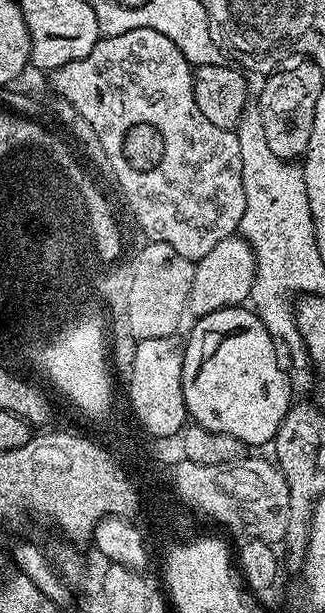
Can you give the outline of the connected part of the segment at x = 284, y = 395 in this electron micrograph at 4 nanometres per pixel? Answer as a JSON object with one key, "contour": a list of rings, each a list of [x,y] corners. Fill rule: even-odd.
{"contour":[[[240,306],[224,307],[210,315],[202,315],[194,323],[197,324],[189,340],[186,338],[183,343],[183,401],[188,418],[203,429],[239,437],[249,449],[272,444],[279,433],[279,425],[283,425],[283,417],[287,417],[295,402],[295,388],[275,357],[275,345],[271,345],[263,321],[252,310]]]}

